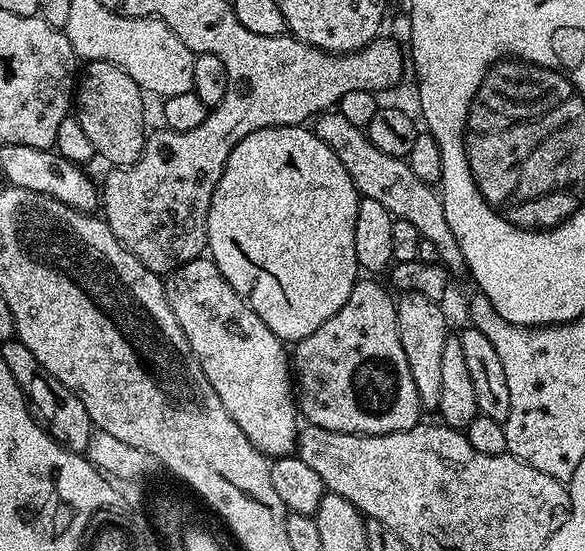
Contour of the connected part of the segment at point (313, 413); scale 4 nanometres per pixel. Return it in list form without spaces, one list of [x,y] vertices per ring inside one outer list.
[[[366,279],[356,281],[345,307],[341,307],[341,311],[337,311],[337,315],[333,315],[333,319],[325,319],[325,323],[321,323],[321,327],[317,327],[317,331],[313,331],[313,335],[305,335],[305,339],[301,339],[294,346],[293,377],[297,382],[297,409],[306,424],[325,427],[325,431],[333,431],[334,433],[362,433],[364,437],[372,437],[382,433],[405,431],[420,424],[421,406],[417,387],[413,384],[413,375],[409,375],[409,363],[405,360],[405,350],[401,347],[401,335],[397,331],[396,298],[394,296],[391,298],[392,290],[386,284],[384,284],[385,286],[378,285],[375,282],[378,280],[367,280],[371,281],[366,281]]]

